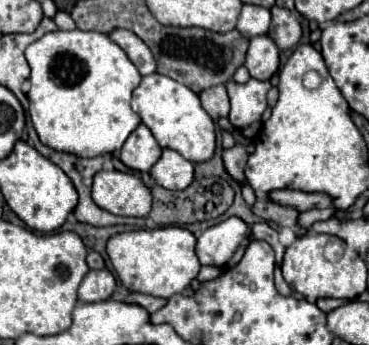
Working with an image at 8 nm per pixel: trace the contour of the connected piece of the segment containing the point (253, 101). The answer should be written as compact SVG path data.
M251 77L247 83L235 83L229 79L225 89L231 103L229 121L233 127L247 127L261 119L263 111L267 109L267 91L271 89L269 81Z

